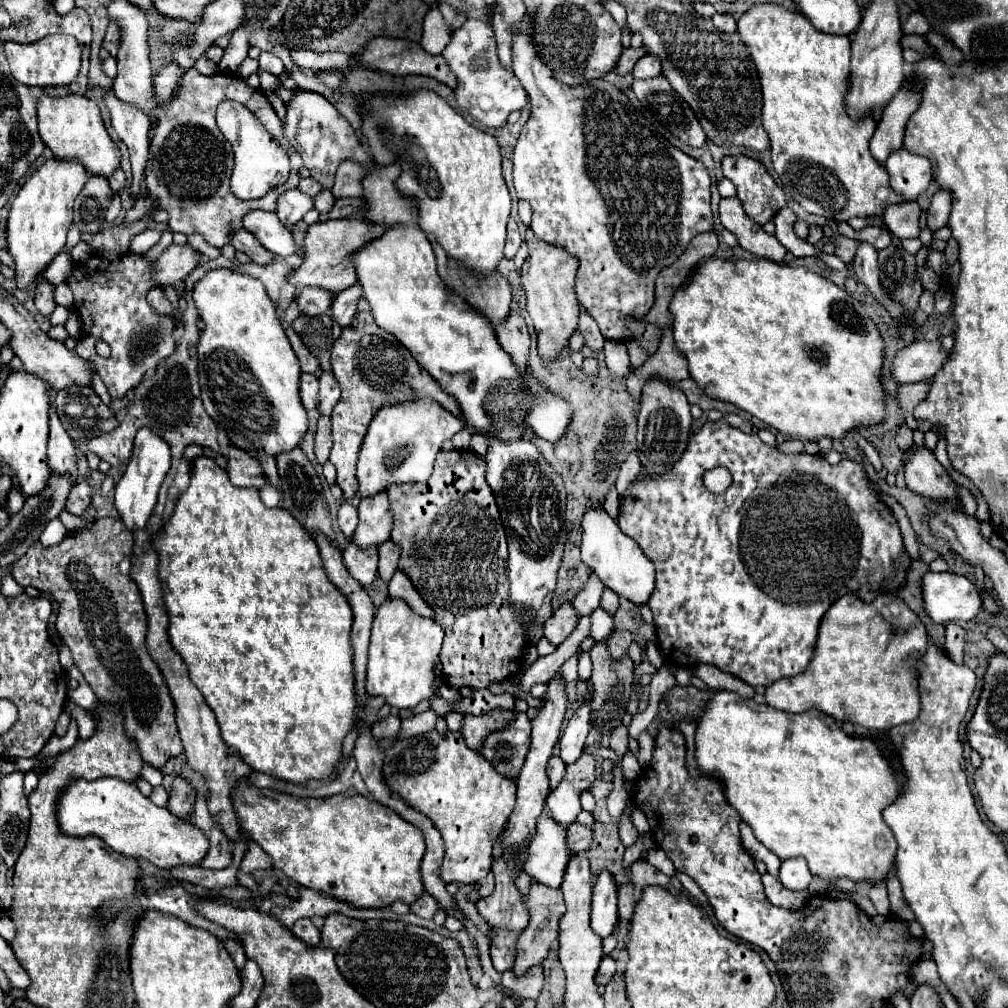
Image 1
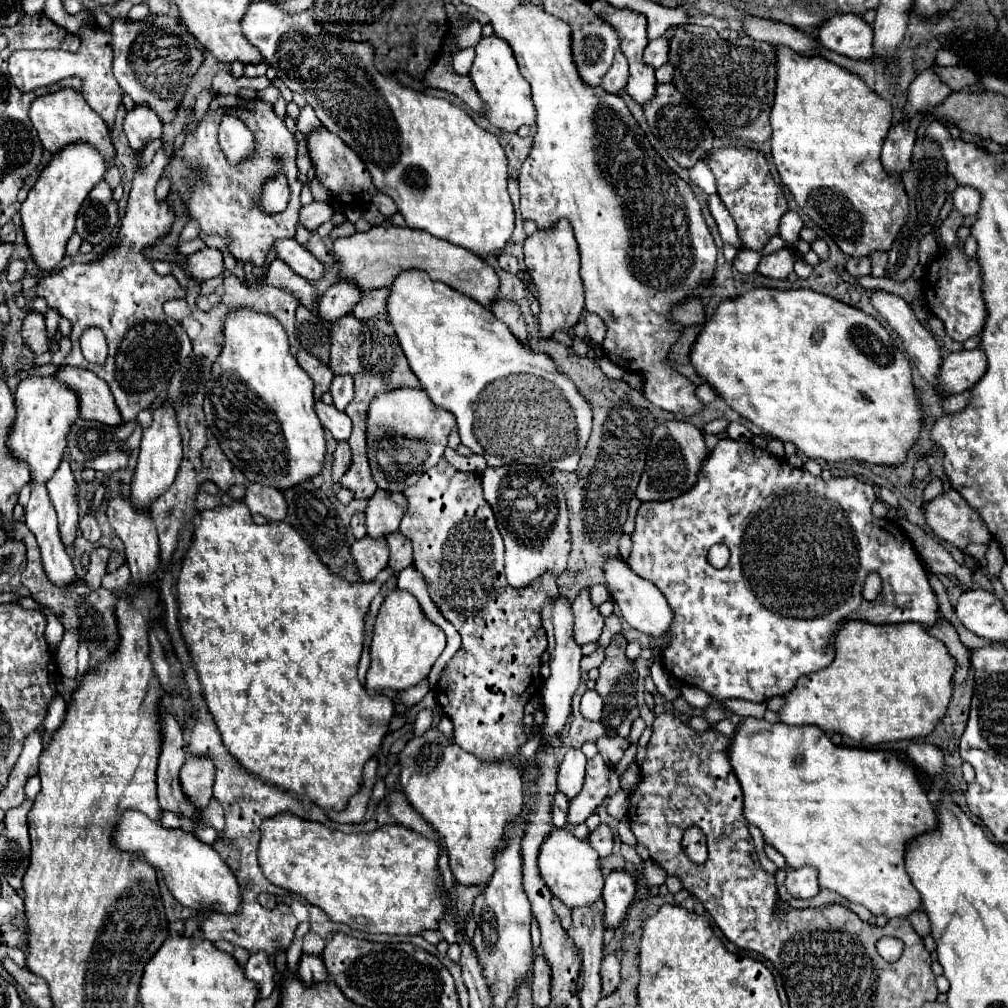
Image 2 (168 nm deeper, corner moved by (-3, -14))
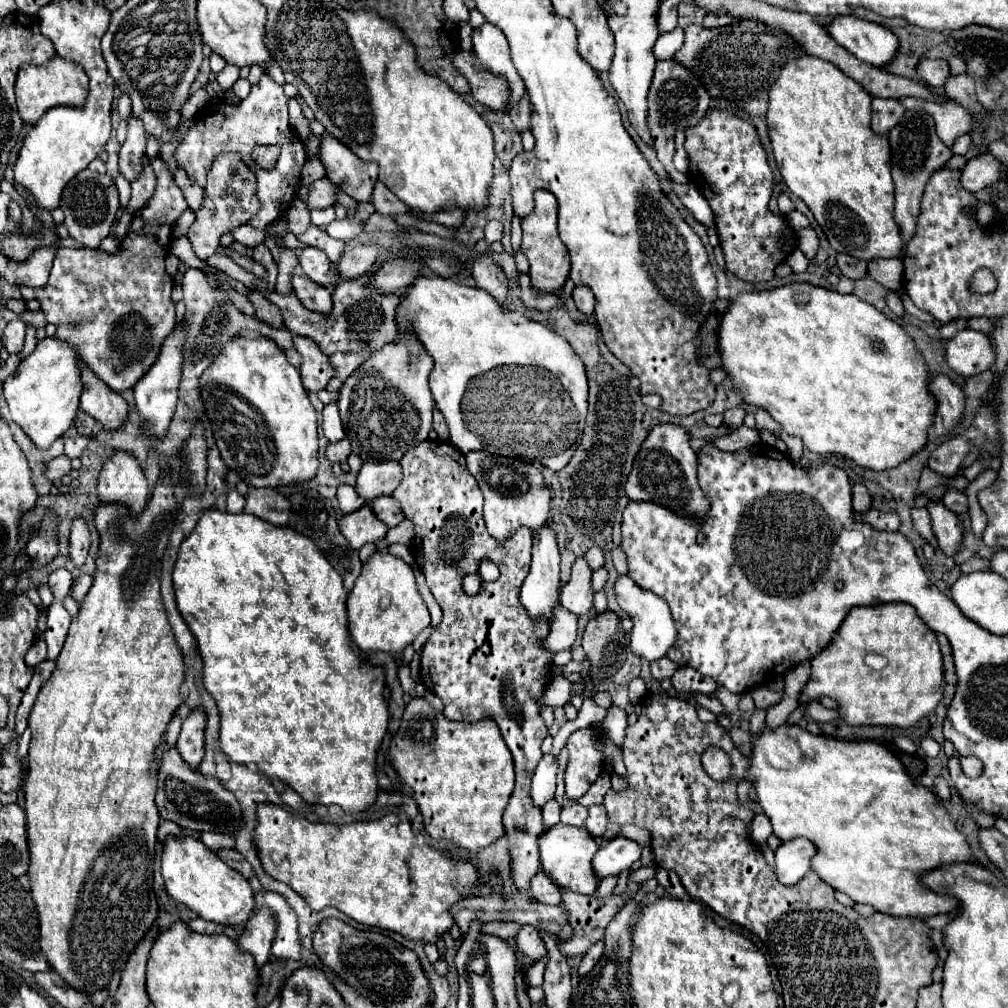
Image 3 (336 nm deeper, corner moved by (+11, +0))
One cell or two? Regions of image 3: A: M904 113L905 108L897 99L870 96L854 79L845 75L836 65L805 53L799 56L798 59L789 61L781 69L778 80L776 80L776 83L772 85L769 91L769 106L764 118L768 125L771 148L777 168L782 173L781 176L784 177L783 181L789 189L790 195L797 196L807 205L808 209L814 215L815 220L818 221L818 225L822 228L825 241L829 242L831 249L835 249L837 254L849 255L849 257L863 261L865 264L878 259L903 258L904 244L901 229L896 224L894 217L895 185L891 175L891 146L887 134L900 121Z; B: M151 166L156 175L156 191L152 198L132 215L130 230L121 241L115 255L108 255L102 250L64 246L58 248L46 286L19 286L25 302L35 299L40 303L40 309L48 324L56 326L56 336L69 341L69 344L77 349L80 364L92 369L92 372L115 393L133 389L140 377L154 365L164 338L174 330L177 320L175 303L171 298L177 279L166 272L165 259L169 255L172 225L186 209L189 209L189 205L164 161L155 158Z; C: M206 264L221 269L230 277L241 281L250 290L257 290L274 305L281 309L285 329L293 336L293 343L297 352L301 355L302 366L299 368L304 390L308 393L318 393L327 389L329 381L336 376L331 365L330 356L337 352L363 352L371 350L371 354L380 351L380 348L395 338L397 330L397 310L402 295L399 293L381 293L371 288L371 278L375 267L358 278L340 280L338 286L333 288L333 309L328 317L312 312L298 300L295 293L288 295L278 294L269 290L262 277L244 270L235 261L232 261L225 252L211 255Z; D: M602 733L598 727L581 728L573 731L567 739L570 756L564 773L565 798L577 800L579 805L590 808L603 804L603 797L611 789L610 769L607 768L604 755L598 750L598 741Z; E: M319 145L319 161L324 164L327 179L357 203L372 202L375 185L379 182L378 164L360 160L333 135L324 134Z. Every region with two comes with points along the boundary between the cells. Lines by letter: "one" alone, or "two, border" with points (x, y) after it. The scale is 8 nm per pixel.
A: two, border (873, 96), (870, 102), (869, 125), (879, 134), (886, 134)
B: one
C: two, border (294, 335), (308, 336), (329, 356)
D: two, border (607, 768), (597, 777), (589, 789), (576, 799)
E: one

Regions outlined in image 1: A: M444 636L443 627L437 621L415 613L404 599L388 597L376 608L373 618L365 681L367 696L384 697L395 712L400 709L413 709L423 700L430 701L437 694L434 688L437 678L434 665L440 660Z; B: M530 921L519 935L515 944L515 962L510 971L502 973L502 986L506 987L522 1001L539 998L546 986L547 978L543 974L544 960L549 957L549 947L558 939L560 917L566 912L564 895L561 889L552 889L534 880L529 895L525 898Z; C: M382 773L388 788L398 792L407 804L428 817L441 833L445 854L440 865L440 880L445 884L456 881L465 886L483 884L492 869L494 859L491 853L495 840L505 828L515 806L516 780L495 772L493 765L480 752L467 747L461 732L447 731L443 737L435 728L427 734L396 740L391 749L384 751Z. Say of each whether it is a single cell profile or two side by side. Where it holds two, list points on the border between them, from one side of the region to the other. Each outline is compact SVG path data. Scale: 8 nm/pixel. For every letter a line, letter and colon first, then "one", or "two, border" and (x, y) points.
A: one
B: two, border (541, 964), (531, 966), (521, 975), (516, 975), (510, 971)
C: one

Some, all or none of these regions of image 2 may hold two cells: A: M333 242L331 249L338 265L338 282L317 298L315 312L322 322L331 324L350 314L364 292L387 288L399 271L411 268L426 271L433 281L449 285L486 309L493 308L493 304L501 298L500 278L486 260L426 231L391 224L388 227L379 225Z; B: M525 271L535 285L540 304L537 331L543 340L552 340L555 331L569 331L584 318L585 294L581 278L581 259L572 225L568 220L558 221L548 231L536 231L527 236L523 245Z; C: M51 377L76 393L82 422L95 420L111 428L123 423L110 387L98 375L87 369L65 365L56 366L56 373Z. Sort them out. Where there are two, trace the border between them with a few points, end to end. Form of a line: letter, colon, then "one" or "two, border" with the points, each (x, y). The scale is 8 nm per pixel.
A: two, border (338, 282), (352, 284), (363, 293)
B: one
C: one

